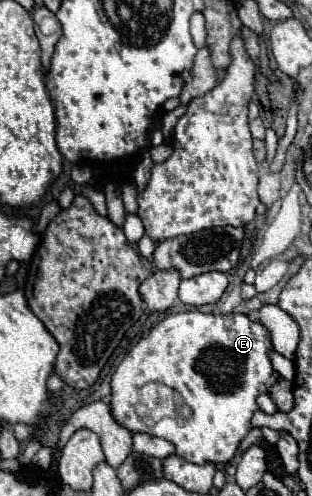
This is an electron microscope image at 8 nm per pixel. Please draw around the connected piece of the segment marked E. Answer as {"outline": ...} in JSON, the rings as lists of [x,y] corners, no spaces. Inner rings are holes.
{"outline":[[[187,311],[187,313],[173,313],[167,315],[151,333],[149,337],[141,339],[121,361],[117,371],[113,373],[113,395],[111,395],[111,411],[113,417],[133,433],[151,433],[151,435],[161,435],[169,439],[177,455],[197,463],[229,463],[237,451],[245,435],[251,431],[251,417],[259,409],[257,397],[261,393],[269,393],[271,387],[277,383],[279,373],[273,369],[269,351],[273,349],[269,331],[259,323],[253,321],[249,315],[241,313],[229,313],[229,315],[211,315],[211,313],[201,313],[201,311]],[[197,369],[213,369],[213,389],[209,387],[209,381],[205,375],[201,375]],[[147,383],[169,383],[175,393],[175,415],[193,415],[187,421],[169,421],[165,429],[165,421],[159,421],[155,427],[147,427],[141,423],[141,419],[135,413],[135,395],[139,395],[139,389]]]}

